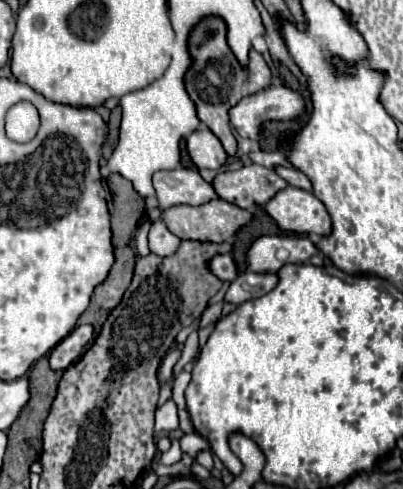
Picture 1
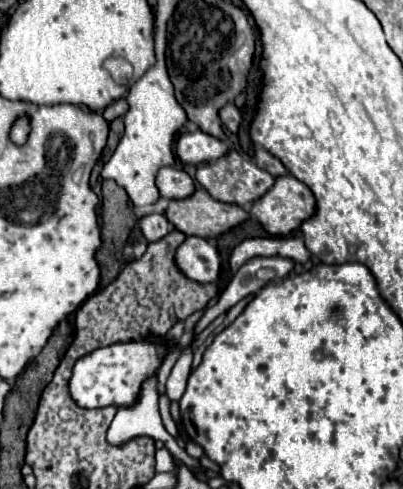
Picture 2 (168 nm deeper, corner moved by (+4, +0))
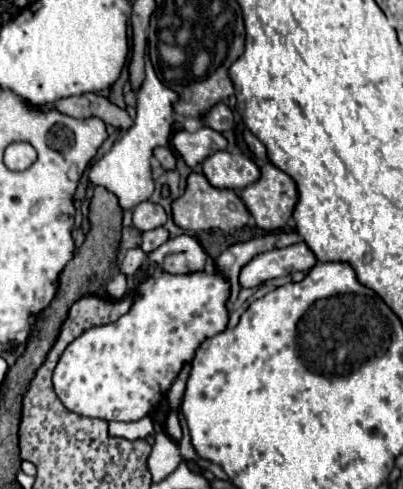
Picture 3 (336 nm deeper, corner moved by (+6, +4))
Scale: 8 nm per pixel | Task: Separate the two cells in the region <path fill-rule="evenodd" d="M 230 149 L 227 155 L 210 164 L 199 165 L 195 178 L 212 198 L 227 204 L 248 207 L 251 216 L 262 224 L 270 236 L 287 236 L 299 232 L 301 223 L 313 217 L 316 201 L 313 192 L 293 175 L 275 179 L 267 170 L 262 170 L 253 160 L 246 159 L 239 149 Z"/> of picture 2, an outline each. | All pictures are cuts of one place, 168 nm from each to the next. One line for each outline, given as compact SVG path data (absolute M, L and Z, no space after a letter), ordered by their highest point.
M230 149L227 155L210 164L199 165L195 178L212 198L227 204L237 204L240 207L249 207L273 187L275 178L267 170L262 170L253 160L246 159L239 149Z
M287 175L277 178L273 187L248 208L251 216L262 224L261 228L268 235L287 236L299 232L301 223L315 215L316 201L309 187L305 186L300 180L297 180L295 176Z

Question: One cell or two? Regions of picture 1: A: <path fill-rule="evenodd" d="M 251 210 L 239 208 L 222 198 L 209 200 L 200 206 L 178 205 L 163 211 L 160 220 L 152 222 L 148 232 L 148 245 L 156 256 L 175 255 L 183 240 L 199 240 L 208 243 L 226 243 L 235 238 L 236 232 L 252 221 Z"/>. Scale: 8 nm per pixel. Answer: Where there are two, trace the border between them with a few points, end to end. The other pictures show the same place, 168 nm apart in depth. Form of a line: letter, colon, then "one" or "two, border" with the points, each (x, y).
A: two, border (161, 218), (164, 224), (181, 241)

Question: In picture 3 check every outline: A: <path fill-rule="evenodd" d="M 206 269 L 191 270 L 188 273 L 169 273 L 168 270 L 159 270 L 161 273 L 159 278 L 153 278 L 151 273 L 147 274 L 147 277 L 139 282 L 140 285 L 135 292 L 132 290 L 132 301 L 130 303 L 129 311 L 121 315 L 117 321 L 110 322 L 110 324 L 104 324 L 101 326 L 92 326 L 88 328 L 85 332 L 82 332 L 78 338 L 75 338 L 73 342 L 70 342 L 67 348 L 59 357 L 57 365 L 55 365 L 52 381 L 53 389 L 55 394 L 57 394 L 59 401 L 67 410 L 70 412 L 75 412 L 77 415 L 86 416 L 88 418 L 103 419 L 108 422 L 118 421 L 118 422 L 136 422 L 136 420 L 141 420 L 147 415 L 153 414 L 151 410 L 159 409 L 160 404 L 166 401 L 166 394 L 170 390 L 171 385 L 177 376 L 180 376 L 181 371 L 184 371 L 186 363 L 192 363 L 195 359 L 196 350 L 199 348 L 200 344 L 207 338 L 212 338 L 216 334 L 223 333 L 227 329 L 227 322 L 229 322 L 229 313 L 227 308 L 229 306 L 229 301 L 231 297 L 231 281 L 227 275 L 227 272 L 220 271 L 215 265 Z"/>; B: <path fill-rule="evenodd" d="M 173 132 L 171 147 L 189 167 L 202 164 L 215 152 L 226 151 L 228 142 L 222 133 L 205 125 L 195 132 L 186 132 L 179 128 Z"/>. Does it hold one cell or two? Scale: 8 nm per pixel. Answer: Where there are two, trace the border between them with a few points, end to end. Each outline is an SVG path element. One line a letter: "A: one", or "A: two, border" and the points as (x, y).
A: one
B: one

